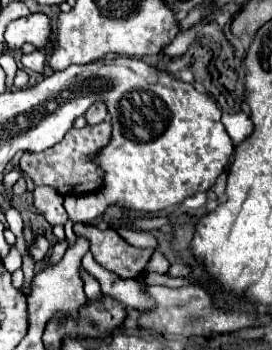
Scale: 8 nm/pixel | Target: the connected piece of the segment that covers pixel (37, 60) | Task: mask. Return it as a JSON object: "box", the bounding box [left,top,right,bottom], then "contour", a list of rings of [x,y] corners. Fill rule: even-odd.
{"box":[22,51,46,73],"contour":[[[32,51],[28,55],[22,55],[22,65],[26,69],[32,69],[36,73],[42,73],[44,71],[44,65],[46,65],[46,55],[42,51]]]}

